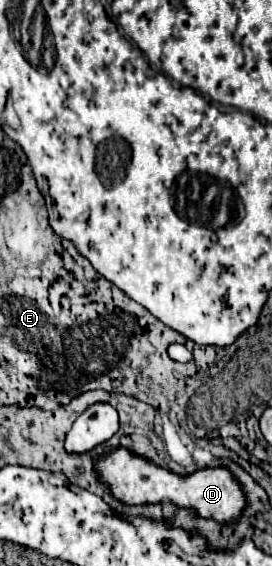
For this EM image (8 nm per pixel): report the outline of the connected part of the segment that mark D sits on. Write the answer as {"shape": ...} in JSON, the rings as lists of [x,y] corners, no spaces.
{"shape":[[[124,447],[116,449],[112,455],[98,459],[98,477],[106,481],[112,489],[112,495],[124,503],[160,503],[170,501],[180,507],[196,509],[202,517],[214,517],[218,521],[238,519],[244,507],[244,493],[238,489],[230,471],[226,469],[202,469],[188,477],[180,477],[168,469],[160,469],[146,459],[130,455]]]}

